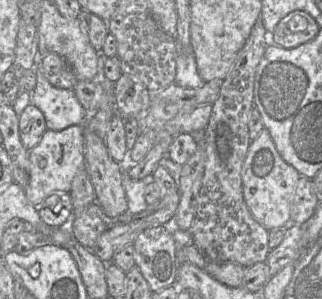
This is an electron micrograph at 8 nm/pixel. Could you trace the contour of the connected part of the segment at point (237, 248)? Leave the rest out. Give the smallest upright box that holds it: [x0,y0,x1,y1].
[189,19,272,267]

